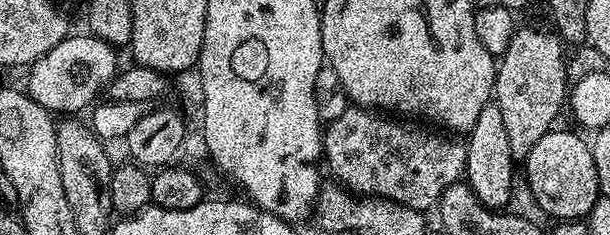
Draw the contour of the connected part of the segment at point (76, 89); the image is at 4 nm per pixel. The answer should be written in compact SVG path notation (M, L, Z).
M89 32L71 33L69 38L60 40L60 44L52 48L52 52L46 52L29 67L25 93L55 116L77 115L77 110L82 110L85 106L93 107L99 101L98 93L101 90L103 93L113 78L118 77L118 54L115 47Z

